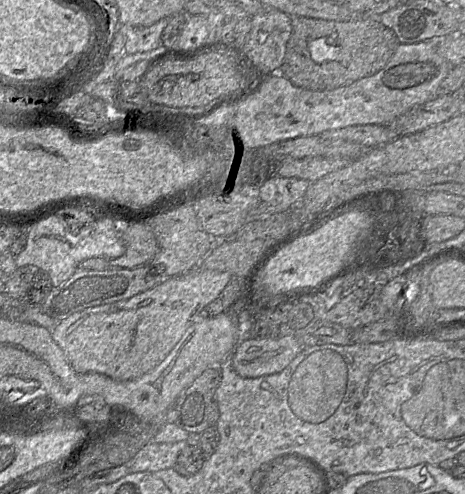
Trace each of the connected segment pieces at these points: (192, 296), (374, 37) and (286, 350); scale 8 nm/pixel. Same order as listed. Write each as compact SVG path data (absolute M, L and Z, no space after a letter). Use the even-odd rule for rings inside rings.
M197 267L185 274L169 277L129 299L74 313L54 326L52 338L78 373L100 373L117 380L138 378L166 358L201 311L218 297L232 277L229 272Z
M291 17L292 33L279 73L300 88L332 90L381 70L400 44L395 32L378 17L334 21L310 17Z
M241 326L241 341L234 349L233 368L244 378L257 378L283 371L302 351L300 339L295 336L281 338L255 338L248 336Z

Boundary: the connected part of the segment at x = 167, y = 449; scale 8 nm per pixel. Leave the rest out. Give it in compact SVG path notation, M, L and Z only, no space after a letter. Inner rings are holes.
M186 441L174 443L149 442L128 463L123 465L129 468L129 473L157 472L162 469L174 468L180 453L186 446Z

